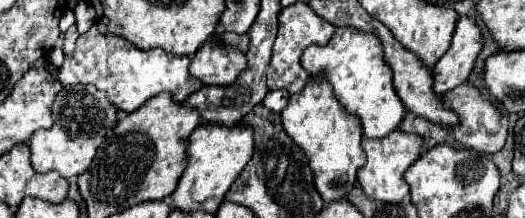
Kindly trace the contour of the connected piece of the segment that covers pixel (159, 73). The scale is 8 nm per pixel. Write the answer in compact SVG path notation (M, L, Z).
M93 25L85 35L77 39L77 47L71 59L65 59L59 67L59 81L63 85L73 83L93 83L97 89L107 93L107 99L125 113L137 111L147 99L169 91L175 103L183 103L189 95L199 91L203 83L189 73L189 59L167 55L161 49L141 51L127 39L107 33L103 35L97 25Z

